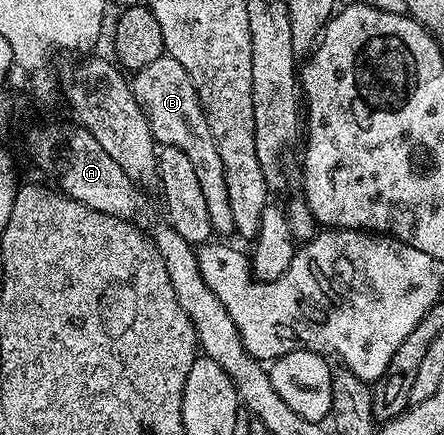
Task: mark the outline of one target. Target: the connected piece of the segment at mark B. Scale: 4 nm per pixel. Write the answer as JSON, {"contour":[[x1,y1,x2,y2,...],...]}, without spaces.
{"contour":[[166,53,151,61,151,65,147,65,142,71,136,72,132,76,131,86,133,96,143,109,153,138,158,144,178,147,183,149,183,153,187,153,187,157,191,157,191,165,195,165,195,174,199,176,199,185,203,188,203,197,207,200,207,213,211,217,214,232,221,237,230,234,233,231,233,217,223,173,223,161,219,159,217,142,209,131,205,111,201,108,197,90,187,69,183,69,179,61]]}

